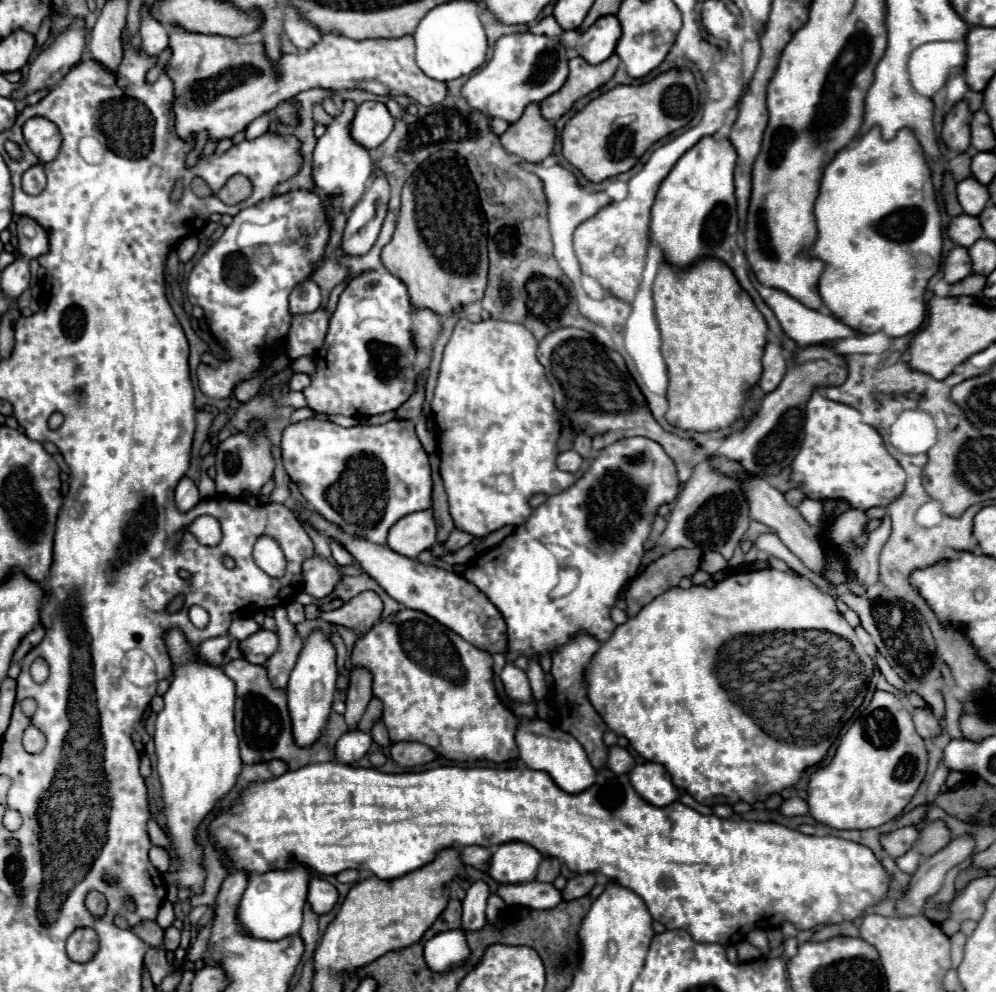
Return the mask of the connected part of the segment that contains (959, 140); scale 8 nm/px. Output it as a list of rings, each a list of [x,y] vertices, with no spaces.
[[[957,102],[945,116],[941,138],[949,150],[967,152],[971,146],[971,136],[967,136],[967,120],[971,118],[967,102]]]

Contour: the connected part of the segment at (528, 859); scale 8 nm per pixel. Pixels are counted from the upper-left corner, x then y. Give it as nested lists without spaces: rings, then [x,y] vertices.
[[[507,842],[493,852],[489,876],[499,884],[531,882],[537,876],[539,860],[543,860],[543,856],[529,844]]]

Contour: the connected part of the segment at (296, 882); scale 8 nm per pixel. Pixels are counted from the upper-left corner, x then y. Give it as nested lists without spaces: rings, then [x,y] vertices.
[[[295,862],[295,866],[287,870],[269,870],[263,874],[251,872],[249,886],[237,910],[239,924],[243,924],[243,928],[249,930],[251,936],[263,938],[263,940],[281,940],[285,936],[299,934],[299,928],[303,922],[301,912],[307,902],[309,878],[311,878],[309,868],[299,862]]]

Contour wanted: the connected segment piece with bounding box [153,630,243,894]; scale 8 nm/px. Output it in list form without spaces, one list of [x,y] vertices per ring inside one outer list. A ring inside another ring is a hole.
[[[179,630],[167,632],[167,646],[175,666],[175,678],[163,694],[165,706],[157,714],[153,736],[161,802],[167,820],[165,830],[171,842],[171,868],[163,876],[167,884],[201,894],[207,872],[203,866],[203,846],[197,842],[197,828],[215,804],[235,786],[243,766],[233,724],[235,684],[221,668],[201,662]]]

